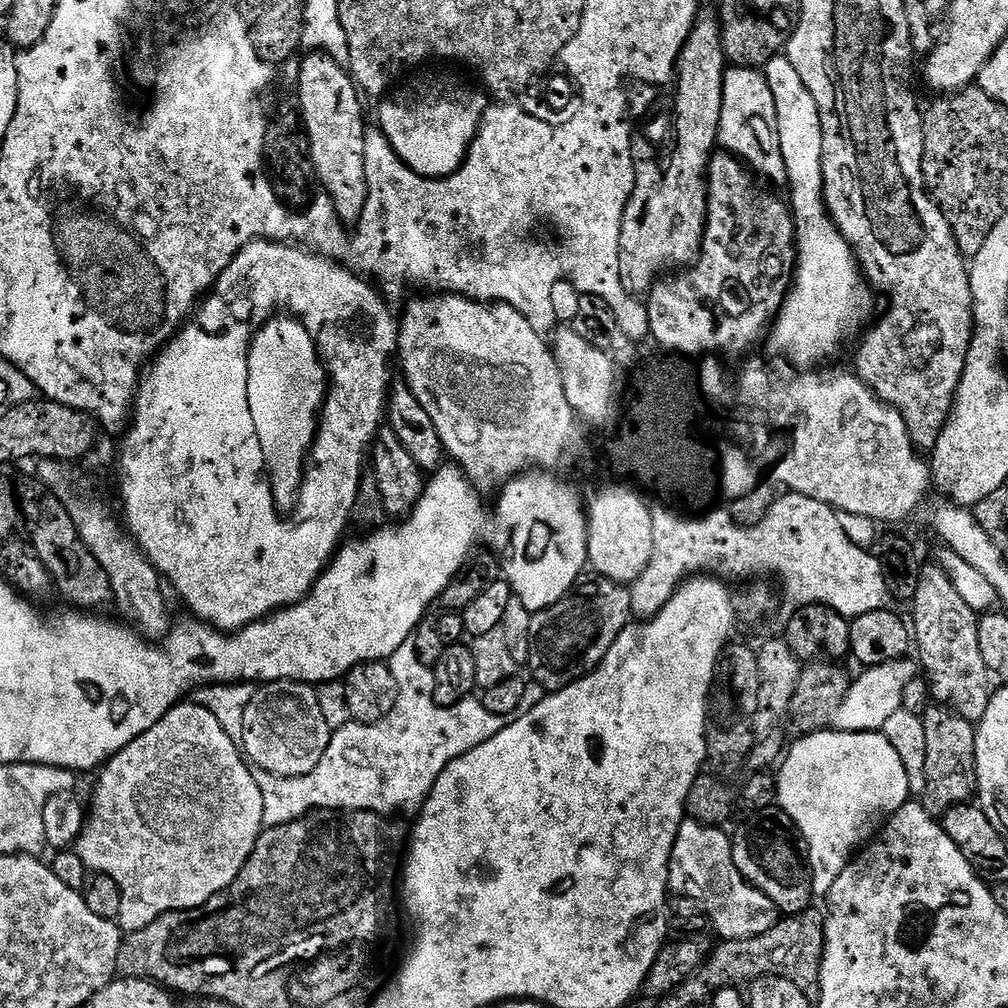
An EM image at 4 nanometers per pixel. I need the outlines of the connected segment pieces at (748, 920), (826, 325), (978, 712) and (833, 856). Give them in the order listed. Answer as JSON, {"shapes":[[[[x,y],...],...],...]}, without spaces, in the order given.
{"shapes":[[[[691,818],[681,822],[668,863],[668,887],[675,895],[691,896],[703,908],[711,931],[716,931],[720,940],[766,934],[778,919],[774,902],[748,883],[738,866],[734,866],[732,837],[723,830],[723,827],[712,827]]],[[[778,54],[764,65],[762,71],[774,94],[778,135],[788,175],[787,187],[792,188],[790,207],[796,217],[796,270],[788,297],[767,333],[766,343],[786,359],[793,360],[797,369],[806,370],[817,365],[816,362],[838,355],[840,347],[873,319],[874,292],[855,252],[837,230],[824,205],[822,122],[814,94],[806,90],[806,82],[802,82],[798,70],[790,66],[787,55]]],[[[939,566],[921,567],[916,599],[911,601],[910,608],[914,644],[917,649],[920,647],[919,663],[931,687],[931,695],[962,718],[979,722],[982,714],[986,714],[990,673],[986,662],[982,662],[982,650],[978,646],[978,614],[962,602],[958,590],[954,590],[954,582],[950,582]]],[[[821,730],[809,732],[791,741],[790,747],[784,752],[779,761],[778,775],[776,776],[776,800],[779,807],[783,808],[786,814],[796,823],[796,829],[802,834],[802,838],[808,847],[808,865],[812,867],[812,890],[817,897],[827,897],[830,886],[838,882],[838,874],[846,870],[846,866],[854,857],[875,837],[876,833],[884,826],[884,821],[889,820],[896,811],[906,803],[909,803],[910,793],[908,791],[908,779],[906,769],[902,767],[902,758],[898,758],[894,746],[885,738],[883,731],[878,732],[838,732],[835,730]]]]}

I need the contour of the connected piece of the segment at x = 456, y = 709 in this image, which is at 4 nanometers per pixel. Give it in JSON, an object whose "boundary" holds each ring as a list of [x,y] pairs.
{"boundary":[[[412,639],[402,642],[398,650],[387,661],[389,670],[394,674],[394,682],[398,682],[398,702],[382,722],[358,724],[351,722],[344,728],[333,731],[330,746],[326,746],[326,754],[322,754],[322,762],[314,766],[314,770],[305,776],[275,776],[269,772],[257,771],[258,790],[262,790],[262,818],[265,828],[282,826],[317,810],[347,810],[348,812],[379,812],[396,814],[399,808],[405,808],[411,814],[419,813],[424,800],[438,774],[450,766],[462,754],[474,750],[474,746],[482,746],[482,742],[490,742],[494,734],[498,734],[506,726],[512,725],[523,715],[544,700],[546,690],[536,681],[526,682],[524,695],[516,710],[510,715],[490,714],[480,698],[459,700],[454,706],[443,708],[434,702],[434,674],[431,668],[418,662],[418,654],[414,654]]]}

